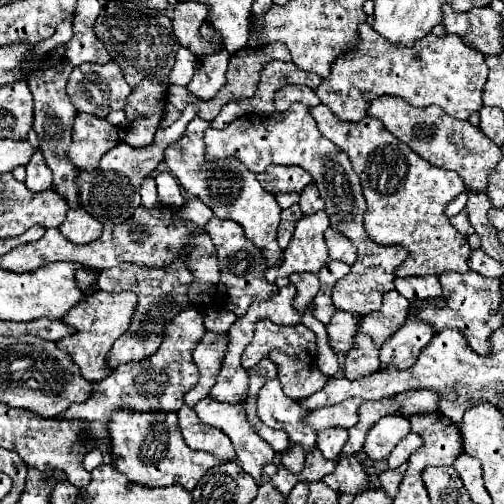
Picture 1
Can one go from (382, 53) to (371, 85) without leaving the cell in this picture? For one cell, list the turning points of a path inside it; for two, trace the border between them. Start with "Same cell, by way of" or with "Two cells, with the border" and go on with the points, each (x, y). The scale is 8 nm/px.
Same cell, by way of (371, 68)

